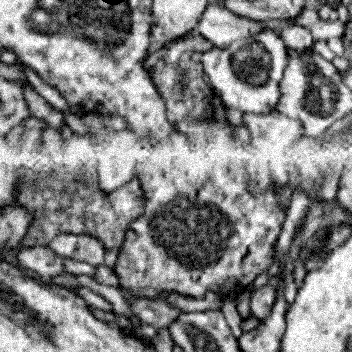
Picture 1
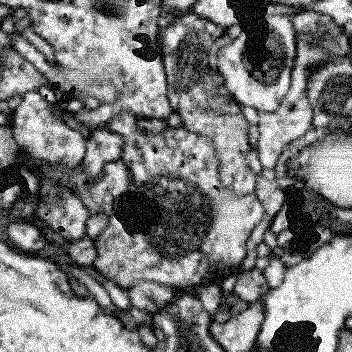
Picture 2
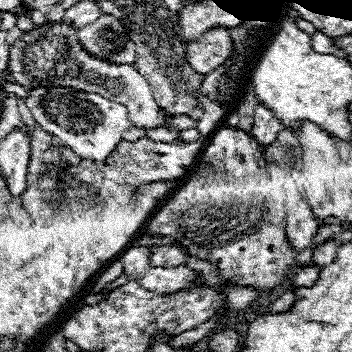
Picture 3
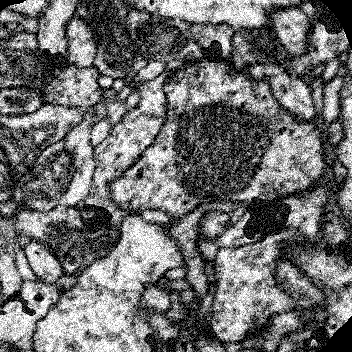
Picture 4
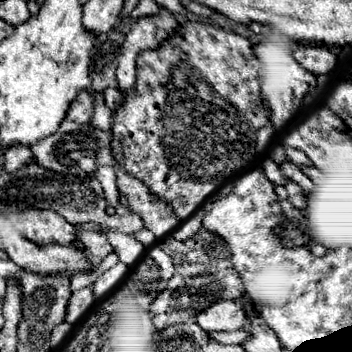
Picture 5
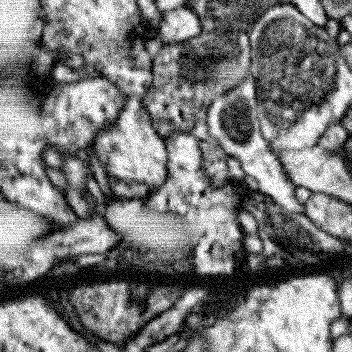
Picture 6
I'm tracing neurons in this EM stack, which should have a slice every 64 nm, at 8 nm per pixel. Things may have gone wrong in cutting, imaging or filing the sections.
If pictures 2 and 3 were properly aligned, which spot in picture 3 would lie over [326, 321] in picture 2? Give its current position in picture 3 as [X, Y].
[311, 62]

